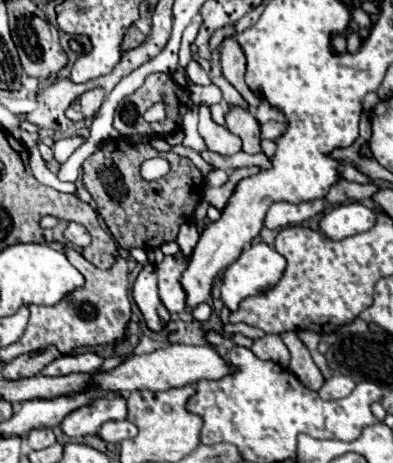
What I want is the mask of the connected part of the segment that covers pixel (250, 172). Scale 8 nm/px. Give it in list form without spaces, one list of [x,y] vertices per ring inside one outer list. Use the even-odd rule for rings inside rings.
[[[258,166],[238,168],[238,170],[234,170],[234,172],[230,174],[230,178],[228,178],[228,182],[226,182],[224,186],[220,186],[220,188],[210,188],[210,186],[206,186],[204,192],[202,192],[202,200],[206,200],[210,206],[214,206],[216,210],[222,212],[222,208],[226,208],[226,200],[234,194],[234,188],[238,186],[238,182],[240,182],[242,178],[254,176],[254,174],[258,174],[258,172],[260,172]]]

